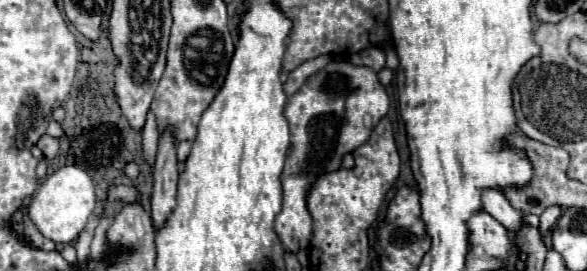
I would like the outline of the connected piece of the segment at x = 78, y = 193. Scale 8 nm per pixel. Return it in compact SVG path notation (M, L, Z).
M63 166L57 172L53 172L41 184L41 188L37 188L29 206L29 216L45 238L57 244L71 244L79 236L79 232L85 228L93 208L95 208L93 180L79 166Z

